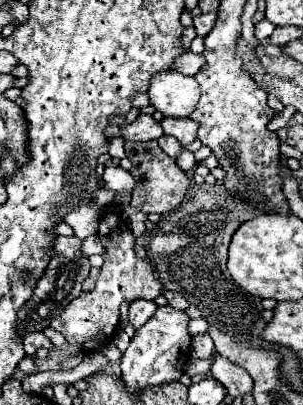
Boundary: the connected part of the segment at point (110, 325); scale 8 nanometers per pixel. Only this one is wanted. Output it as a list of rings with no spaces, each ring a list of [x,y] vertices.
[[[111,208],[101,216],[99,224],[99,238],[105,246],[103,254],[103,268],[99,272],[97,284],[89,292],[81,292],[65,310],[59,314],[53,322],[51,328],[61,332],[69,344],[77,344],[83,352],[93,352],[99,348],[95,342],[97,338],[103,342],[109,342],[113,332],[119,328],[119,306],[123,302],[133,302],[139,298],[145,300],[155,300],[159,294],[163,294],[161,282],[155,278],[153,268],[149,266],[149,260],[139,260],[135,256],[135,238],[131,236],[129,226],[123,222],[121,214]]]

